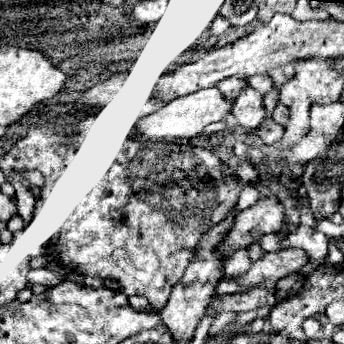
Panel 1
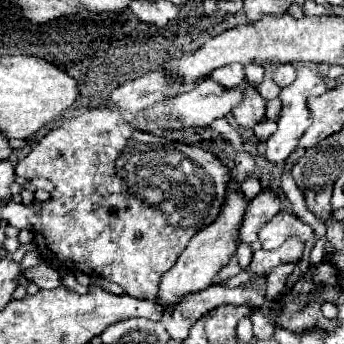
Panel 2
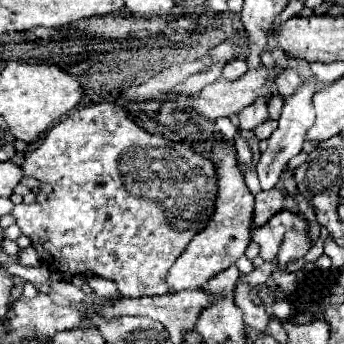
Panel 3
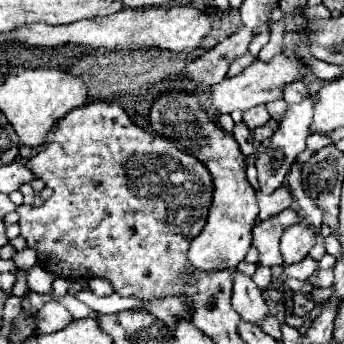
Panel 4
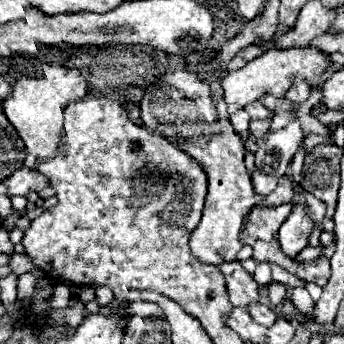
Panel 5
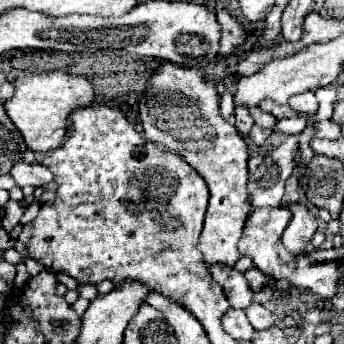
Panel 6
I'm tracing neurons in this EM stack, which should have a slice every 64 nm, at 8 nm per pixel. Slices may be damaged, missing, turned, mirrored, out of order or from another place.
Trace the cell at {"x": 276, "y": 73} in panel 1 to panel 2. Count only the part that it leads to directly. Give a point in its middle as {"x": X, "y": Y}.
{"x": 286, "y": 75}

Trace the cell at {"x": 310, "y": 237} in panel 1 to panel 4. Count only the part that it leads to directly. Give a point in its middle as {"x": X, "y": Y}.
{"x": 266, "y": 235}

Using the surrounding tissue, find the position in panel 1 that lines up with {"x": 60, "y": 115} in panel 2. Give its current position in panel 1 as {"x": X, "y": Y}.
{"x": 48, "y": 107}

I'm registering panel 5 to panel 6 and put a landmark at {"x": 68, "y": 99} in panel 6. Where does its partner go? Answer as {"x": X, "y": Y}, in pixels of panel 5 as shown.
{"x": 65, "y": 93}

